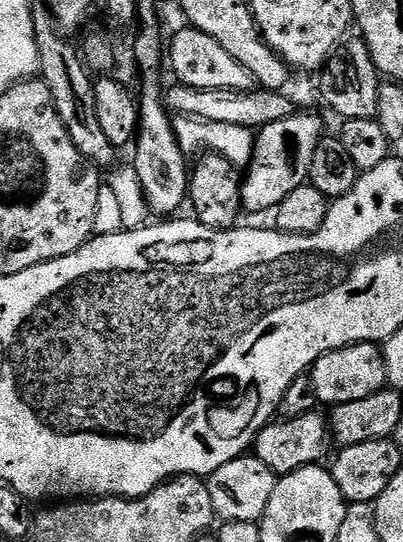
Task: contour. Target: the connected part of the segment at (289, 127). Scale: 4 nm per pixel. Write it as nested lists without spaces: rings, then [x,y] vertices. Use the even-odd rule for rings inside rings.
[[[299,111],[292,112],[291,116],[283,117],[280,121],[274,121],[268,125],[263,126],[262,129],[258,130],[257,136],[255,138],[255,150],[251,156],[251,164],[246,166],[245,176],[242,178],[243,183],[243,209],[246,212],[251,213],[263,213],[266,209],[269,211],[278,210],[279,204],[285,199],[285,195],[290,195],[291,192],[297,191],[297,187],[308,184],[309,178],[311,176],[311,164],[313,163],[313,151],[317,151],[319,142],[323,140],[325,136],[325,130],[323,130],[323,125],[314,117],[311,113],[299,113]]]

